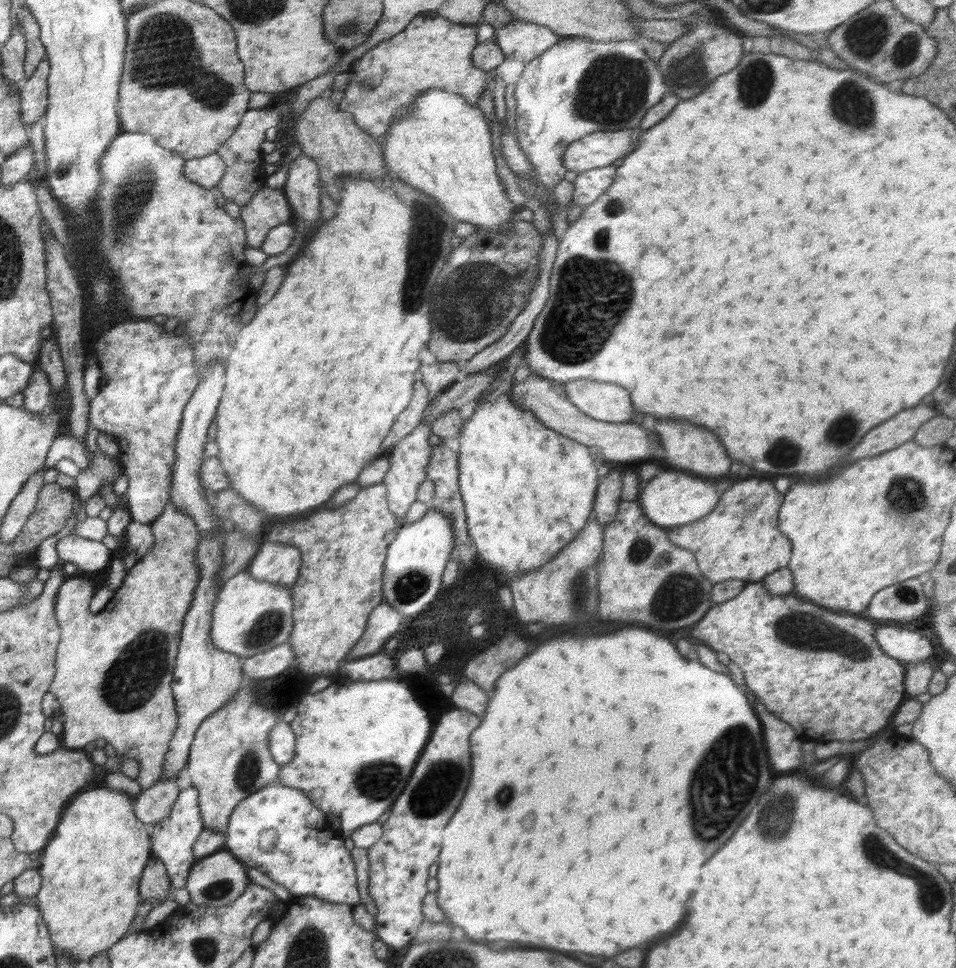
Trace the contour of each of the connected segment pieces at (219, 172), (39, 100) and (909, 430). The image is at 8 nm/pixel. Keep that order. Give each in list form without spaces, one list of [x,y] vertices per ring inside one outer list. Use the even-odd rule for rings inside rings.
[[[218,153],[185,161],[183,175],[204,188],[214,190],[226,170]]]
[[[42,59],[32,77],[20,88],[21,114],[25,127],[42,118],[46,112],[48,76],[49,62]]]
[[[930,402],[904,409],[892,418],[881,422],[880,426],[872,428],[860,440],[856,450],[851,450],[852,454],[846,456],[846,462],[850,464],[856,460],[872,458],[905,442],[912,441],[918,428],[938,414]]]

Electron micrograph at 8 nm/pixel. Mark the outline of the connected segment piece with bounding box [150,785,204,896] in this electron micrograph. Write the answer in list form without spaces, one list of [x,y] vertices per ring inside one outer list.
[[[192,785],[189,788],[179,790],[179,795],[170,814],[163,822],[156,823],[152,827],[153,829],[150,831],[151,854],[159,858],[167,868],[169,894],[172,896],[172,892],[185,887],[187,876],[196,861],[193,846],[204,829],[199,807],[199,792]]]

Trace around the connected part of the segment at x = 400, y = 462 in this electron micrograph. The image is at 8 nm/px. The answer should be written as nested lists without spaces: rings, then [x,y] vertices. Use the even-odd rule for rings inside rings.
[[[420,422],[408,436],[399,440],[390,450],[386,457],[389,458],[390,466],[384,475],[382,484],[386,487],[386,499],[388,510],[401,519],[408,514],[410,505],[417,501],[418,487],[426,481],[426,469],[431,457],[431,448],[428,443],[428,435],[431,433],[432,422]]]

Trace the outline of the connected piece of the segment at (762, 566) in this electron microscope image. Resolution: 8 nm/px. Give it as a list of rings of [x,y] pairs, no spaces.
[[[740,480],[733,484],[716,505],[712,514],[668,532],[668,540],[679,548],[692,552],[698,568],[713,583],[740,579],[755,583],[778,569],[787,567],[791,557],[791,542],[779,529],[778,514],[784,502],[768,480]]]

